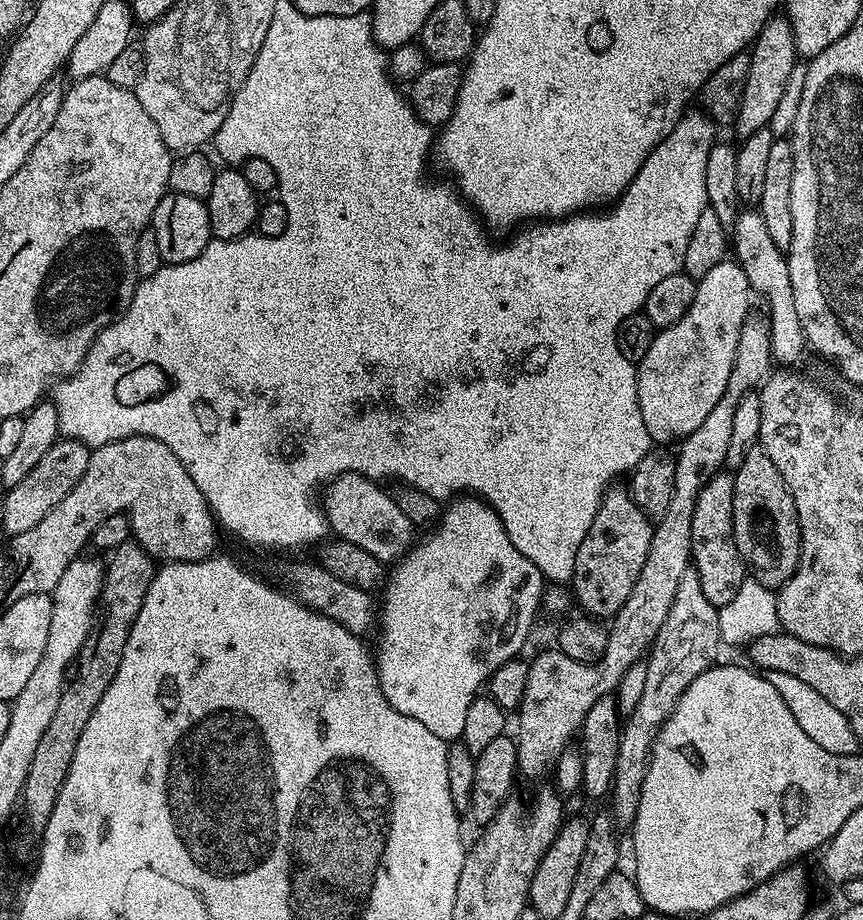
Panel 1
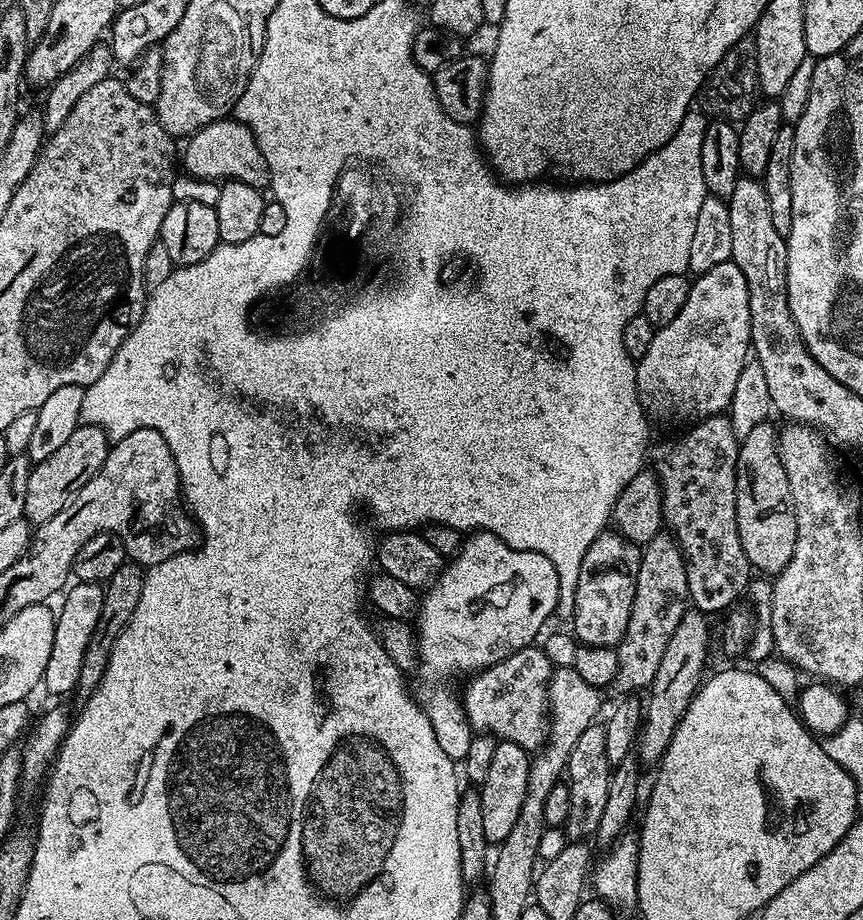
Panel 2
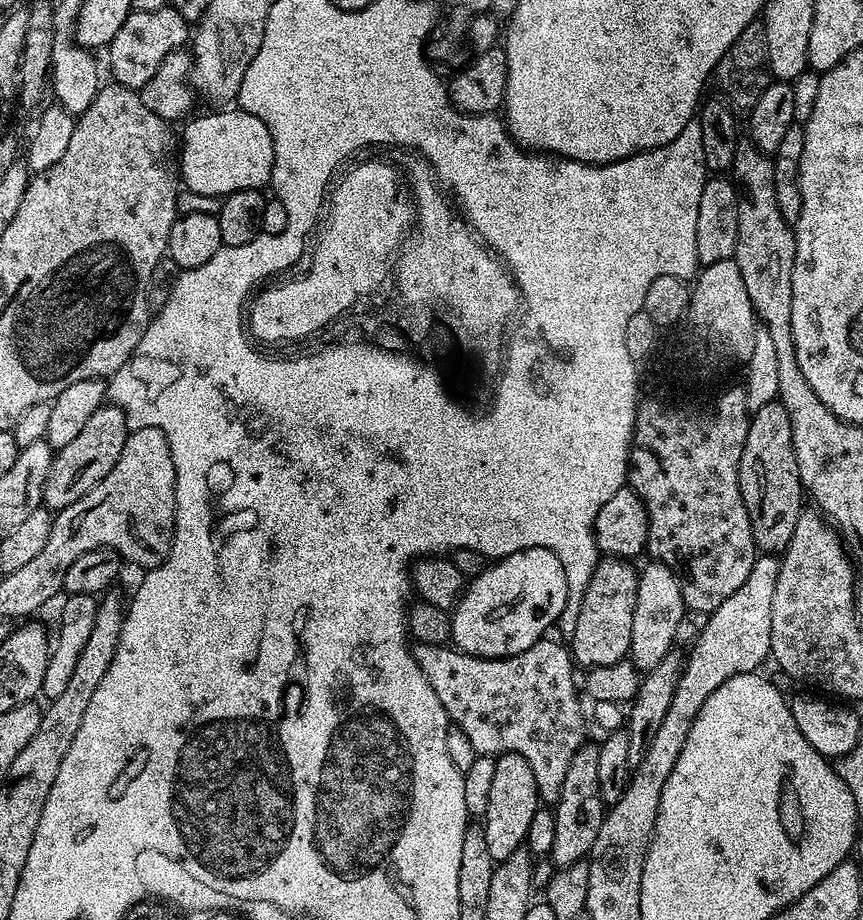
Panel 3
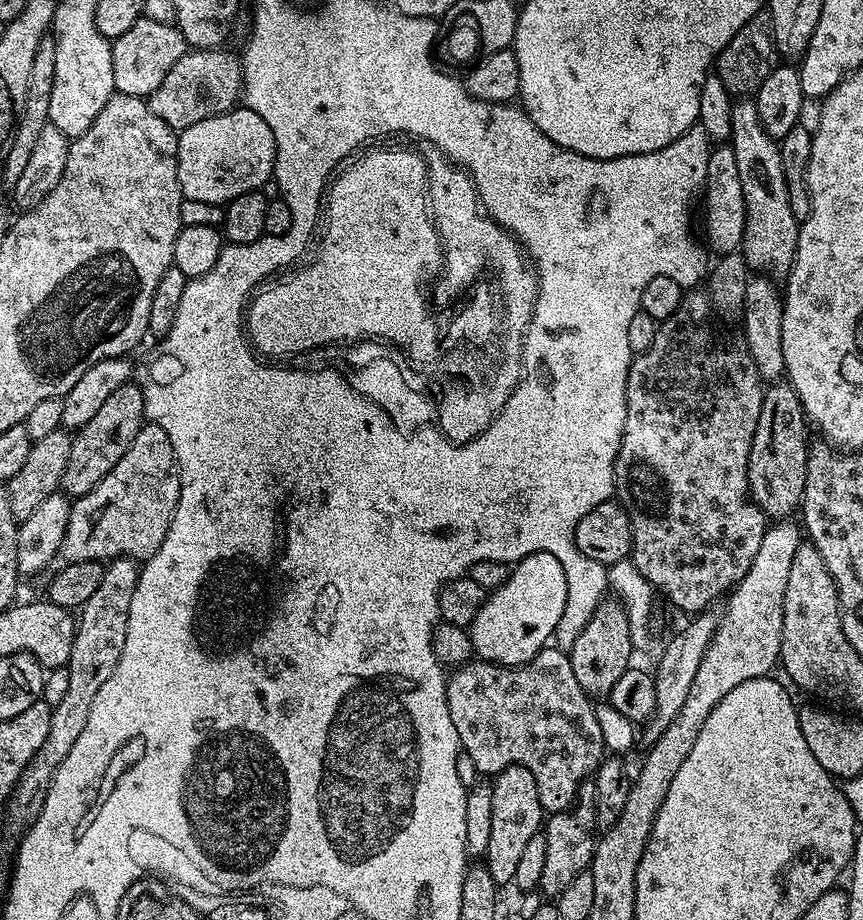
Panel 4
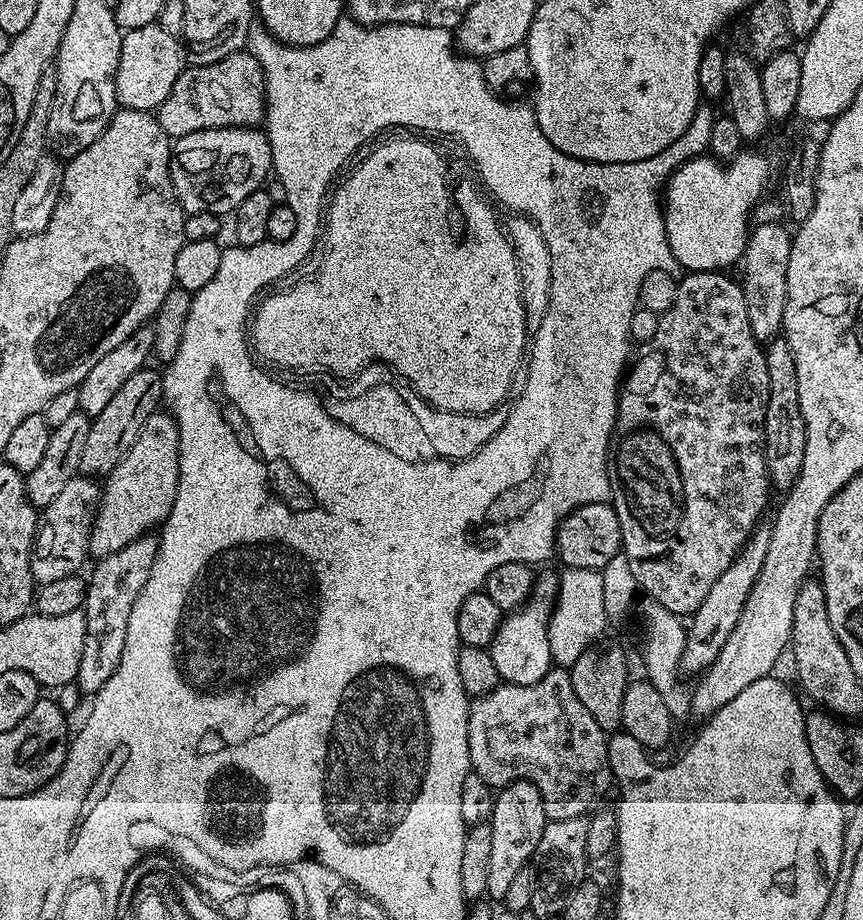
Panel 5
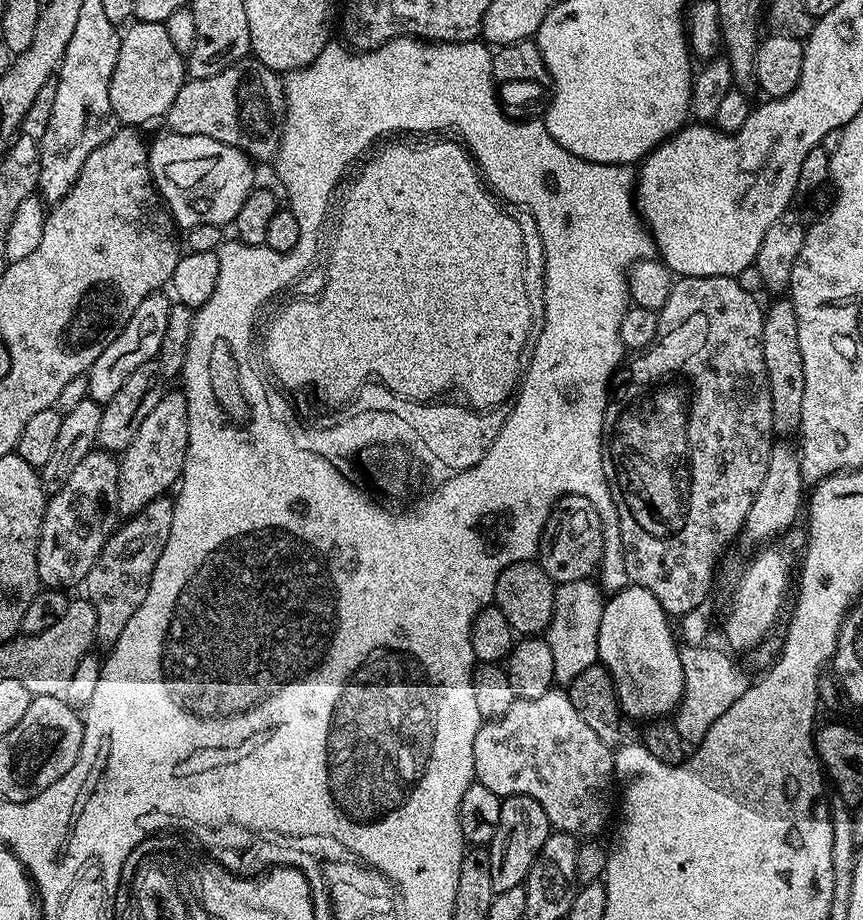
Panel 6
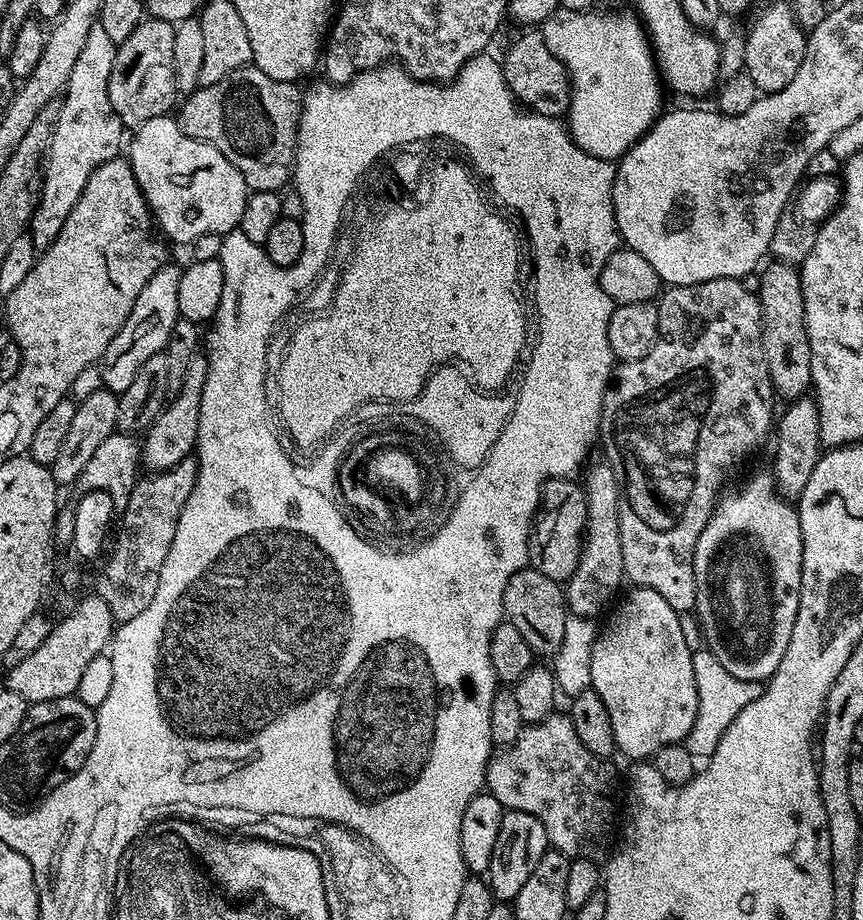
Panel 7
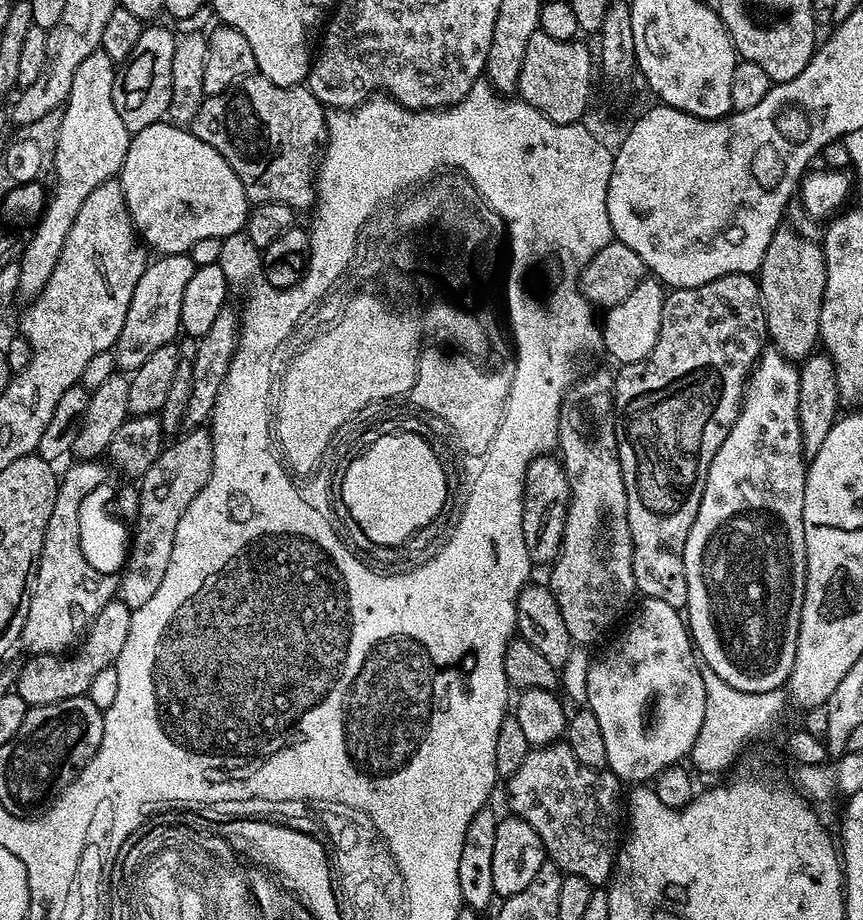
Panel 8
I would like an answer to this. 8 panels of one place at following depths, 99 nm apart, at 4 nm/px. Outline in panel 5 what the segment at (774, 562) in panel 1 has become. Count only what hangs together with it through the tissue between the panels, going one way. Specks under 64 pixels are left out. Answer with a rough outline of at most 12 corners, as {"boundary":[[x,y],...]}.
{"boundary":[[783,338],[767,341],[764,467],[787,490],[802,470],[806,426],[798,370]]}

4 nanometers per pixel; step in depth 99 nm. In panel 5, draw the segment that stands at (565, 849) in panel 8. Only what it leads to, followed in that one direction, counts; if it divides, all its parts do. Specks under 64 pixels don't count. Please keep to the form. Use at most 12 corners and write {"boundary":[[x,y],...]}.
{"boundary":[[552,667],[468,705],[476,779],[548,820],[614,784],[609,737]]}

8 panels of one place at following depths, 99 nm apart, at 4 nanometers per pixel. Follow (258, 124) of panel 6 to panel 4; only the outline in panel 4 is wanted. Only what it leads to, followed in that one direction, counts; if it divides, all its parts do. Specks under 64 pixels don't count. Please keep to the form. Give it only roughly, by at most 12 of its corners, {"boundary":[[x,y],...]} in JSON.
{"boundary":[[185,50],[150,110],[177,134],[242,100],[239,55]]}

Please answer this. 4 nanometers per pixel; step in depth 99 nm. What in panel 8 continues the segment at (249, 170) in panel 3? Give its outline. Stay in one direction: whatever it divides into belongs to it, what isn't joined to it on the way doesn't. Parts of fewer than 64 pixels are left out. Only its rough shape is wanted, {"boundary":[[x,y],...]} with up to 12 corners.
{"boundary":[[187,127],[131,133],[118,179],[153,253],[247,225],[226,158]]}

